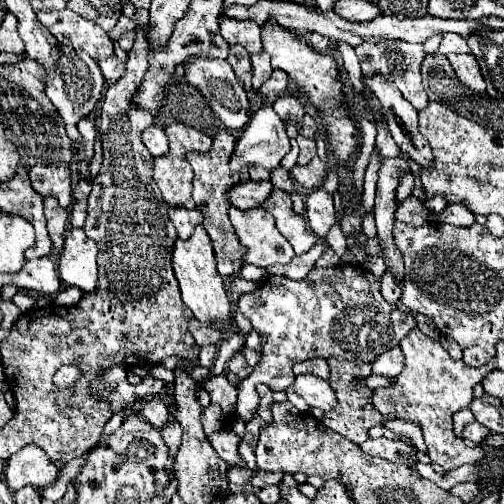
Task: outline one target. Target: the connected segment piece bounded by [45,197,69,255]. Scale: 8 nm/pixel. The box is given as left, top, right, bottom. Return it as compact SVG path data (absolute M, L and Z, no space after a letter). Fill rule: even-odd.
M47 197L45 199L45 217L47 217L47 229L49 229L49 237L53 241L53 249L57 251L57 255L61 253L61 245L63 245L63 233L67 227L67 211L59 207L55 197Z

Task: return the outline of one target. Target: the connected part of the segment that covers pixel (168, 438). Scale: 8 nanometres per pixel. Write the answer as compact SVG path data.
M169 421L163 429L161 429L161 435L165 439L165 443L169 445L169 451L173 455L177 455L177 449L179 449L179 443L181 443L181 425L177 425L177 421Z

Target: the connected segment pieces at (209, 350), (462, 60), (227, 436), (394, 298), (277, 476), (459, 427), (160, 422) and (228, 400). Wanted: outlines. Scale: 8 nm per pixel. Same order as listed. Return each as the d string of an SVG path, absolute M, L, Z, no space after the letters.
M205 345L205 347L201 347L199 365L205 367L205 369L211 369L213 361L215 361L215 353L217 353L217 345Z
M453 55L447 59L463 85L467 85L469 89L479 91L479 93L485 91L487 85L485 85L485 79L481 77L481 67L477 65L477 59L473 55Z
M223 431L223 433L213 433L209 437L213 449L219 453L221 459L225 459L229 465L241 465L241 457L237 453L241 439L233 431Z
M389 271L381 278L381 293L383 298L393 307L401 300L403 281L399 283L395 276Z
M257 471L257 473L253 475L253 479L251 479L251 485L263 489L263 487L267 487L267 485L279 485L281 479L283 479L283 473L265 473L265 471Z
M469 409L455 413L455 433L457 433L457 437L463 435L463 425L469 425L471 421L475 421L475 417L473 417L473 413Z
M153 397L153 399L147 399L141 407L141 417L145 421L149 421L153 427L163 427L169 419L169 409L167 405L159 399L159 397Z
M225 373L221 375L211 375L205 379L203 383L205 391L211 397L211 403L221 405L223 411L227 413L235 413L235 401L237 401L237 389L227 381Z

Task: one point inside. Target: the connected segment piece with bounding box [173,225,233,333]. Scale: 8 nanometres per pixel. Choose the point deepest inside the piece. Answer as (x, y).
(202, 290)

